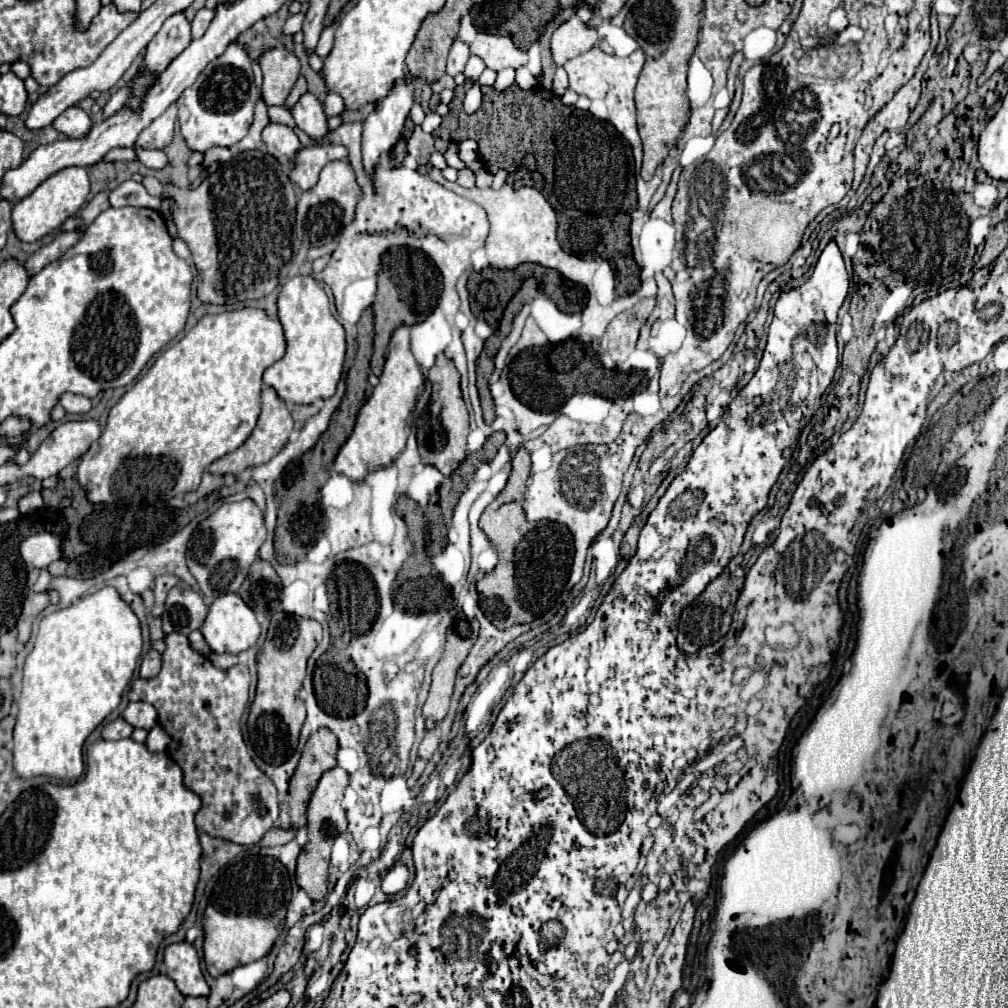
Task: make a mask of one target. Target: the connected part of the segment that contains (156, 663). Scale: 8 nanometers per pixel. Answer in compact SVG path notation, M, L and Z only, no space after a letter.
M151 648L151 650L145 654L145 658L141 660L139 674L141 674L143 678L153 678L155 674L159 674L159 670L161 670L161 654Z

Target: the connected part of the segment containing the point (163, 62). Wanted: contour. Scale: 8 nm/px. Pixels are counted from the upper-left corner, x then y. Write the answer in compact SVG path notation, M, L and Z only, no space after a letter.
M183 12L173 14L165 20L157 36L147 44L145 58L139 68L139 74L157 74L169 66L169 62L181 54L191 42L191 28Z

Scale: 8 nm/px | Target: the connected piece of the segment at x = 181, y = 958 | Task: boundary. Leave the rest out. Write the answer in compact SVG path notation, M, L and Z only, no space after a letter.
M189 942L169 944L165 948L167 976L177 984L183 996L209 996L209 986L201 974L197 950Z

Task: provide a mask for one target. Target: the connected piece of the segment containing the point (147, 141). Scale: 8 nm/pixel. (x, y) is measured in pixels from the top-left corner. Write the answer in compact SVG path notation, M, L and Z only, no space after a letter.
M171 104L151 126L147 126L139 138L137 138L137 148L149 148L149 150L161 150L165 148L171 138L173 138L173 126L177 120L177 106Z

